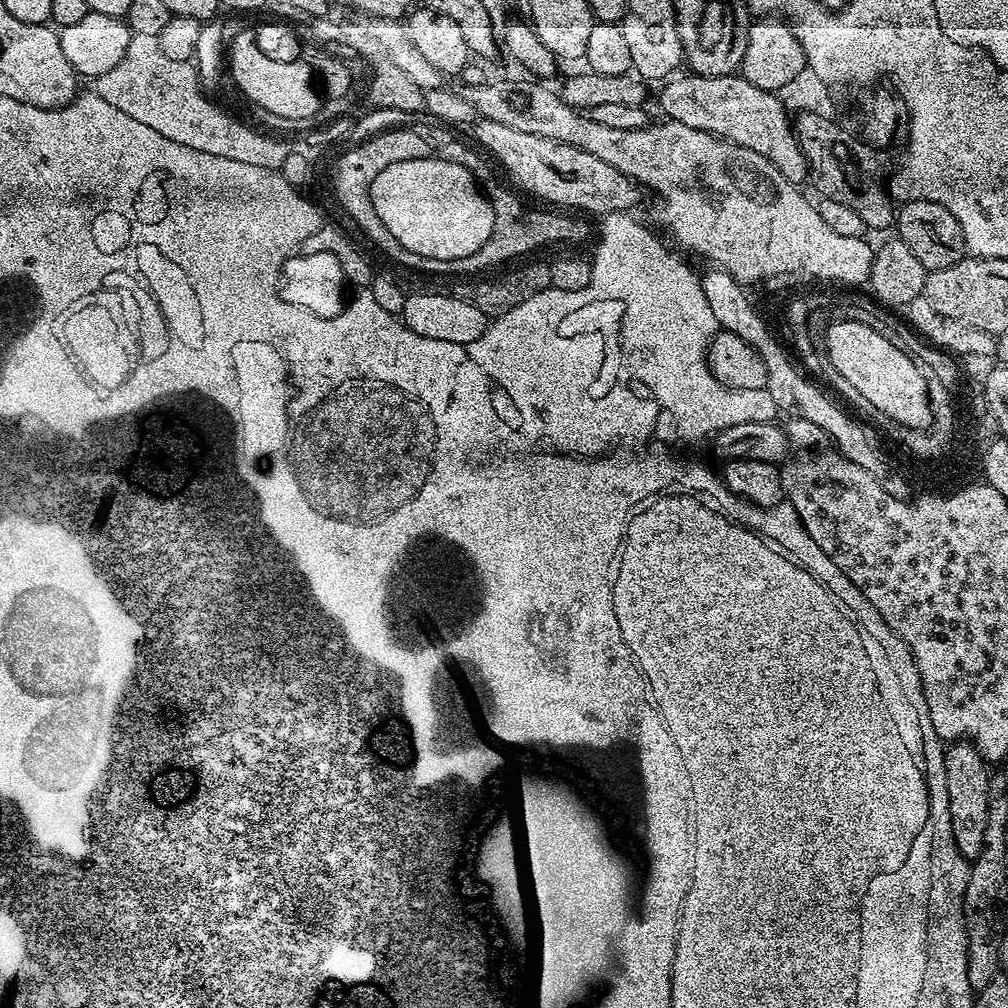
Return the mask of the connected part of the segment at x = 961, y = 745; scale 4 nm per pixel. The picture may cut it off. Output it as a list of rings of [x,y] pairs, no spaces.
[[[967,740],[949,743],[944,749],[946,762],[946,794],[950,798],[950,830],[954,832],[954,842],[968,862],[978,858],[982,842],[986,838],[986,822],[990,814],[988,805],[989,765],[978,754],[974,745]]]

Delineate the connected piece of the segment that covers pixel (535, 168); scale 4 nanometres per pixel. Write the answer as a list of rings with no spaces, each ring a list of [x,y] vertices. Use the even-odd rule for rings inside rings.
[[[486,118],[477,119],[475,124],[477,140],[506,168],[517,184],[528,193],[552,203],[549,205],[566,206],[568,210],[578,208],[603,216],[635,209],[643,194],[638,183],[628,175],[581,148],[541,135],[523,133]]]

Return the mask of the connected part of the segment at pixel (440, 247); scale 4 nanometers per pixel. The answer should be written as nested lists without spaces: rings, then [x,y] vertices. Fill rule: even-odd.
[[[432,156],[421,160],[394,162],[382,170],[370,186],[375,204],[380,207],[380,217],[388,224],[386,229],[406,247],[407,250],[427,258],[456,259],[474,254],[490,238],[494,225],[494,210],[489,197],[481,189],[475,176],[461,164],[442,161]]]

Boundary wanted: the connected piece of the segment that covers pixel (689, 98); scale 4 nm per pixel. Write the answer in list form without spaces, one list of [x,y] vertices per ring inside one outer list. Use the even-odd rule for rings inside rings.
[[[739,74],[731,76],[677,75],[663,85],[660,92],[660,108],[667,119],[694,126],[694,130],[709,132],[723,140],[734,142],[762,154],[785,176],[791,184],[803,185],[809,179],[808,159],[800,149],[793,121],[788,120],[781,97],[775,92],[758,90]]]

